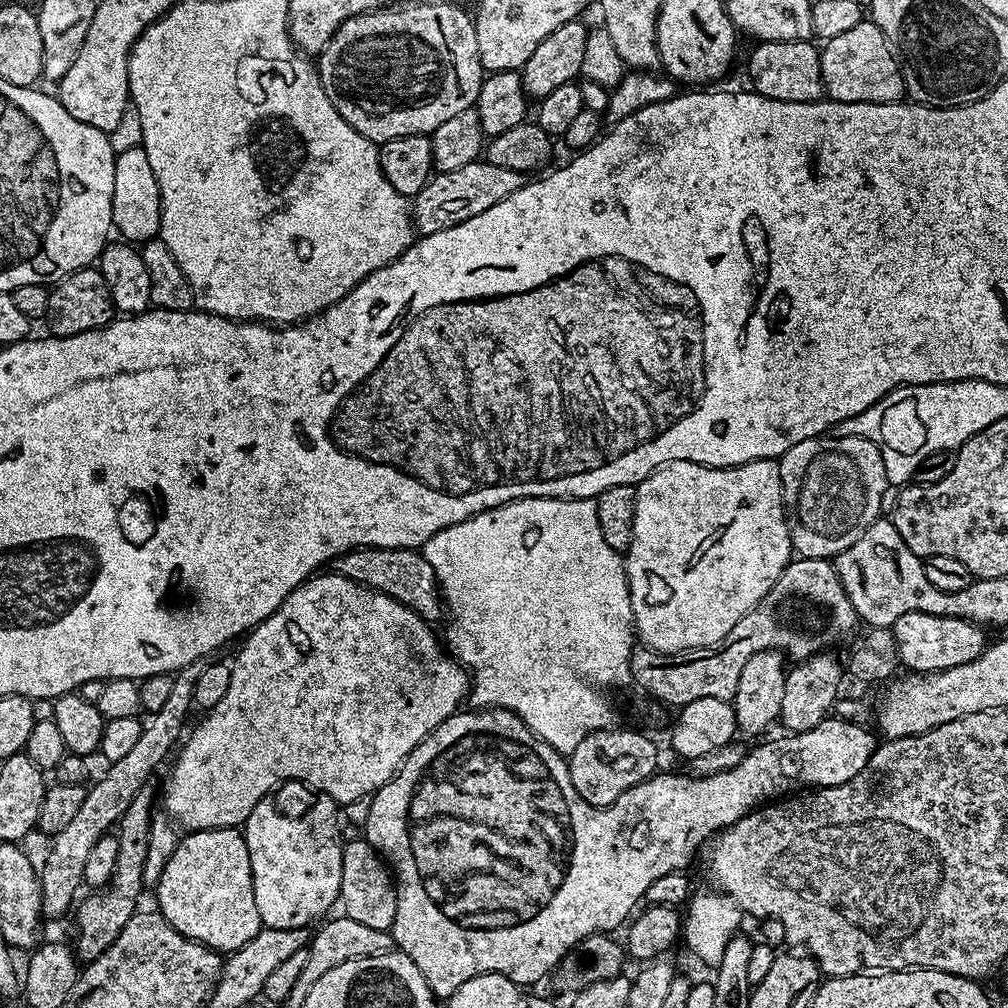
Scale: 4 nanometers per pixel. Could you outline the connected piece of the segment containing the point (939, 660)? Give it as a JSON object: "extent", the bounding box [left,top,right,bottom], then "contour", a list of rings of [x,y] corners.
{"extent":[891,612,986,674],"contour":[[[911,612],[902,614],[902,618],[892,624],[891,630],[898,642],[900,663],[912,674],[945,672],[947,668],[969,664],[977,660],[986,647],[985,629],[962,618]]]}

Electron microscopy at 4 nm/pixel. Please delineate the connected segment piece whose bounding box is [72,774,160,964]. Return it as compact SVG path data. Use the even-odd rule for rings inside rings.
M154 774L147 778L134 794L133 801L127 806L126 813L123 814L116 827L116 835L119 838L118 859L111 881L106 887L89 893L90 896L85 899L83 897L77 905L76 940L72 942L72 946L81 963L97 960L113 944L115 938L118 938L122 927L126 926L126 922L139 909L138 900L146 886L144 872L146 856L149 853L149 826L154 819L152 808L160 792L158 778Z

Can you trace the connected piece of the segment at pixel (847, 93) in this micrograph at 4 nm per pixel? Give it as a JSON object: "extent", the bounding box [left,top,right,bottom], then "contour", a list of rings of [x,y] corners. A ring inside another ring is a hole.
{"extent":[820,18,905,104],"contour":[[[866,18],[846,34],[830,38],[820,48],[824,90],[829,100],[851,104],[894,104],[905,95],[900,62],[888,39],[871,19]]]}

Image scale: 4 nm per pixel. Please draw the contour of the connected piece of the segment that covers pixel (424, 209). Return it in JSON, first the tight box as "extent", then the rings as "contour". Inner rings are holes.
{"extent":[414,158,525,236],"contour":[[[484,158],[458,170],[436,172],[414,198],[415,231],[420,236],[429,236],[438,234],[438,230],[450,230],[450,226],[458,226],[466,222],[466,218],[475,218],[482,214],[482,210],[498,206],[502,198],[510,198],[510,194],[514,194],[525,182],[525,173],[506,170],[506,166],[494,166]]]}

